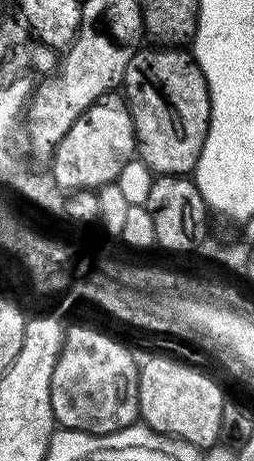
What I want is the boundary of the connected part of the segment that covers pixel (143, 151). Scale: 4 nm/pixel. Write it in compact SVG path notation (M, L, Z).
M142 48L135 56L131 56L131 64L127 64L123 97L129 107L129 115L133 121L133 132L137 141L136 157L152 170L154 175L175 174L189 176L199 164L199 156L203 152L203 144L209 131L211 104L207 80L199 68L196 58L185 48Z

